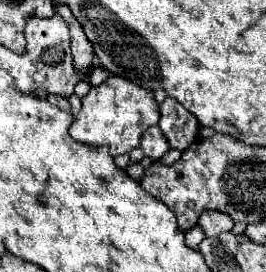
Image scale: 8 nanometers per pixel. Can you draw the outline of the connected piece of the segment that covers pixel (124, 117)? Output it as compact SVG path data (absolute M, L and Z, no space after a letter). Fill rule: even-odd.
M110 76L100 86L92 86L90 92L82 98L82 108L72 122L72 138L88 146L108 146L112 156L128 154L140 146L142 134L158 124L160 106L154 100L154 92L146 90L122 76Z

